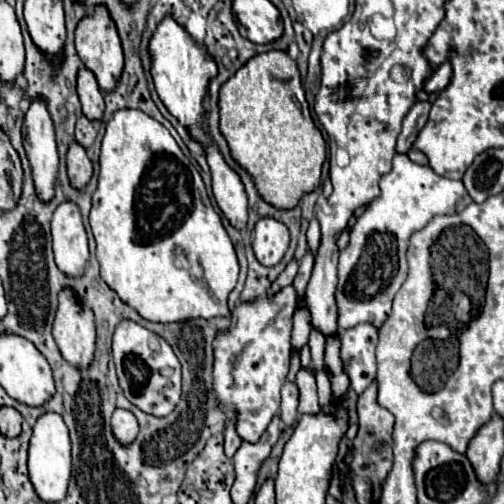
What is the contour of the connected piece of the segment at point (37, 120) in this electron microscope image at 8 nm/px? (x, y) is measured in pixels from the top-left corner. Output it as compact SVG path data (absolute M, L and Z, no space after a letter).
M35 99L25 113L23 123L23 147L31 163L33 185L39 201L47 203L55 197L55 179L57 179L57 143L55 129L49 117L47 105L41 99Z

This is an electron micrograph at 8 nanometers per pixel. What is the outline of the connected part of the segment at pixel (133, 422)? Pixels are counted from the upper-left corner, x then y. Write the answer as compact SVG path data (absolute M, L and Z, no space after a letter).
M117 409L113 413L111 419L111 427L113 427L113 435L121 445L129 445L135 441L137 433L139 433L139 425L137 419L133 417L133 413L125 411L125 409Z

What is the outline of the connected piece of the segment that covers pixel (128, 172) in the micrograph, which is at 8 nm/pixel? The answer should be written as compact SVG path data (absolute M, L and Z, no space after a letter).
M119 109L107 123L99 155L99 185L93 193L89 223L97 243L101 279L143 319L173 323L181 321L181 317L209 319L229 315L227 295L239 275L233 243L207 197L199 171L183 155L171 133L139 109Z

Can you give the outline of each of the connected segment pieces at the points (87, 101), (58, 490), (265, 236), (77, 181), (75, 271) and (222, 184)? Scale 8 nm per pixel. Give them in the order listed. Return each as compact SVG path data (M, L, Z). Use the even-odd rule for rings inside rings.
M81 69L79 71L79 79L77 79L77 93L81 99L81 107L83 107L83 115L91 121L101 119L103 111L105 111L105 103L103 103L103 93L99 91L99 85L93 77L93 73L89 73L89 69Z
M45 413L37 419L29 441L27 467L29 467L29 479L33 483L33 489L41 501L57 503L67 495L67 485L71 479L71 441L69 441L67 425L61 421L61 415Z
M261 219L253 231L253 251L261 265L277 265L289 247L289 231L281 221Z
M73 143L67 153L67 173L69 181L75 189L85 189L91 175L93 175L93 165L85 153L85 149L79 143Z
M65 201L57 207L51 221L51 235L59 271L67 277L81 277L89 259L89 247L77 205Z
M215 145L207 147L207 163L213 175L213 197L229 219L229 223L243 231L247 225L247 195L235 171L231 171Z

